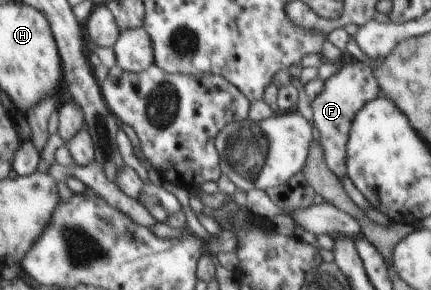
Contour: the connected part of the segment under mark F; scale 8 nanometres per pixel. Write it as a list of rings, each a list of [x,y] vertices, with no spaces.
[[[362,61],[340,65],[337,74],[328,78],[323,90],[311,99],[309,117],[314,128],[319,130],[319,142],[324,152],[326,165],[338,177],[346,175],[346,146],[353,119],[369,101],[381,94],[380,86],[371,67]]]

